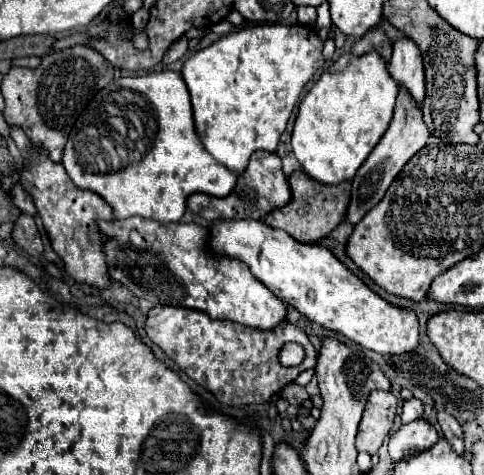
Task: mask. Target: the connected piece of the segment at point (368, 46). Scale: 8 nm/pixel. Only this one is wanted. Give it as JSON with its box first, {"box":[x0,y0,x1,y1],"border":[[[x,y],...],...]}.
{"box":[351,28,391,62],"border":[[[379,28],[369,30],[351,48],[351,54],[355,54],[355,56],[363,56],[367,52],[377,52],[385,62],[391,60],[391,40],[385,36],[383,30],[379,30]]]}

